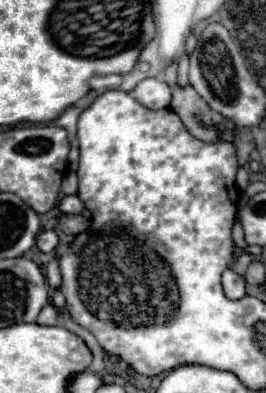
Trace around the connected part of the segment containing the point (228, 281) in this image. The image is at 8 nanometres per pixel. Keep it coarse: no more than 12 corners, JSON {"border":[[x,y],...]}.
{"border":[[225,269],[223,289],[229,299],[245,297],[245,279]]}

